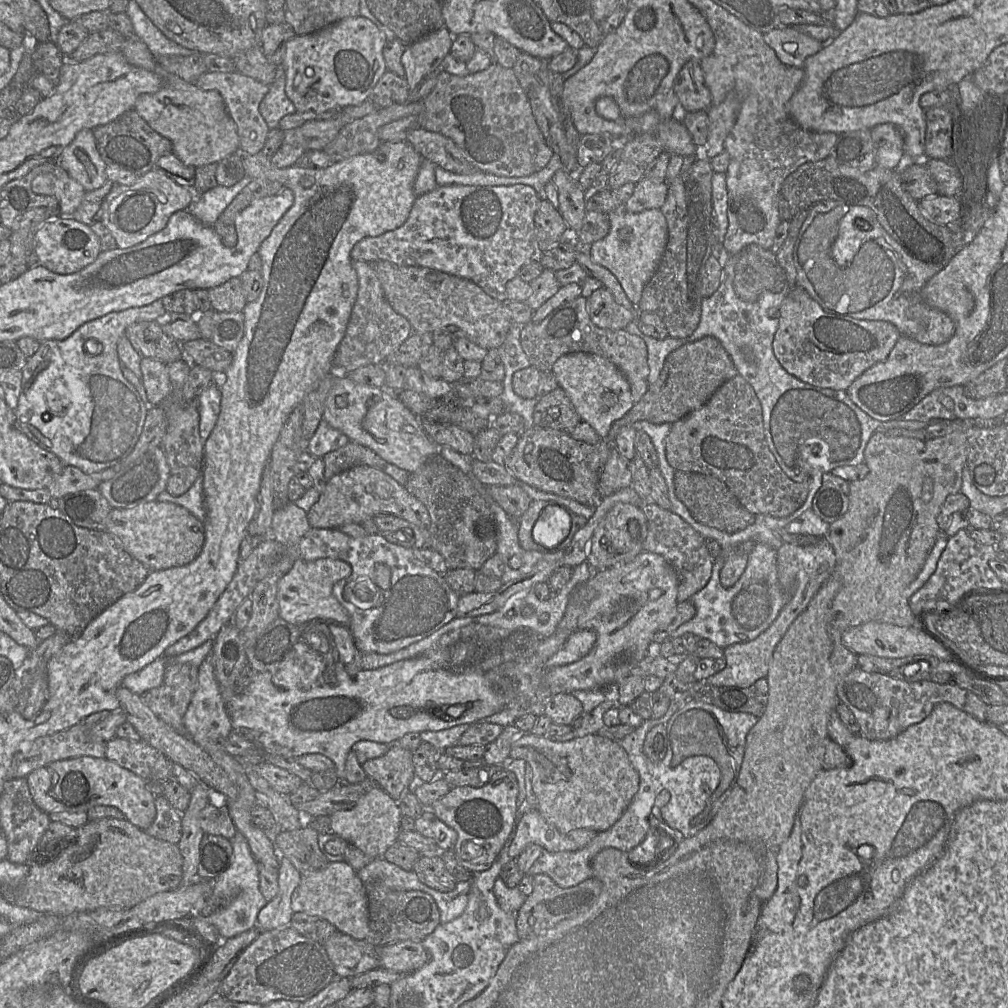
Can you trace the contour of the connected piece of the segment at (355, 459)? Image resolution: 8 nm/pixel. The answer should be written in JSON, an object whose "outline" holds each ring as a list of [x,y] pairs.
{"outline":[[[349,441],[345,446],[327,453],[322,459],[324,461],[325,481],[356,466],[366,465],[384,471],[387,464],[373,450],[353,441]]]}

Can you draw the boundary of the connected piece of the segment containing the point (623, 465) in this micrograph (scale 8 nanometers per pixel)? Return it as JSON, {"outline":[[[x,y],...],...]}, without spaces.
{"outline":[[[613,447],[599,477],[600,498],[614,494],[623,488],[632,487],[633,473],[633,460],[623,457]]]}

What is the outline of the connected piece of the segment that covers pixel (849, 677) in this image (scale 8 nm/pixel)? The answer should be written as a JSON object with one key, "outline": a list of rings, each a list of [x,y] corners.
{"outline":[[[853,668],[837,685],[839,702],[854,713],[860,726],[859,734],[870,740],[889,740],[909,726],[923,721],[942,702],[947,702],[979,721],[987,721],[988,705],[973,692],[954,684],[940,684],[928,680],[908,682],[878,672]]]}

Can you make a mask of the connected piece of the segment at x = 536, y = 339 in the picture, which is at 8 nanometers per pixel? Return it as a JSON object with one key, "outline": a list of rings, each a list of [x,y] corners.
{"outline":[[[581,295],[560,305],[541,322],[530,322],[521,327],[522,349],[531,365],[541,372],[551,372],[554,363],[564,355],[575,352],[591,353],[607,358],[624,374],[634,404],[639,402],[648,389],[649,366],[643,339],[624,329],[610,330],[594,325],[587,311],[587,299]]]}

